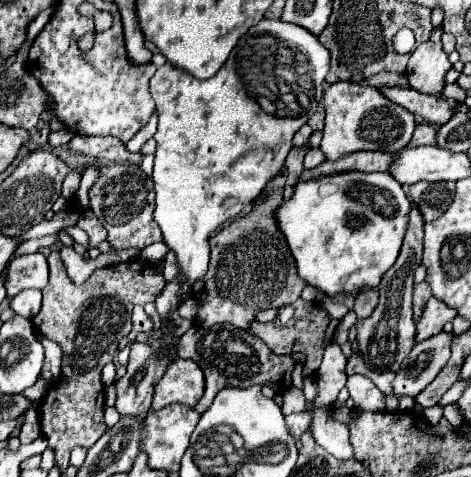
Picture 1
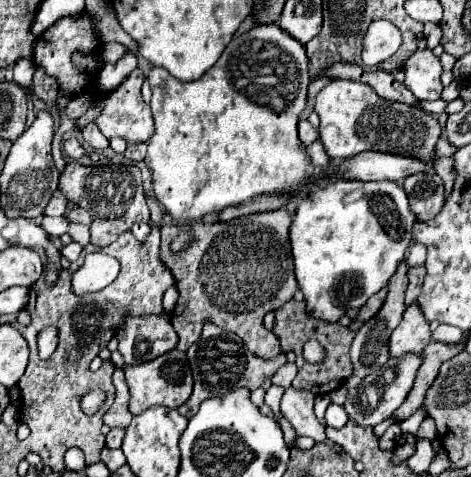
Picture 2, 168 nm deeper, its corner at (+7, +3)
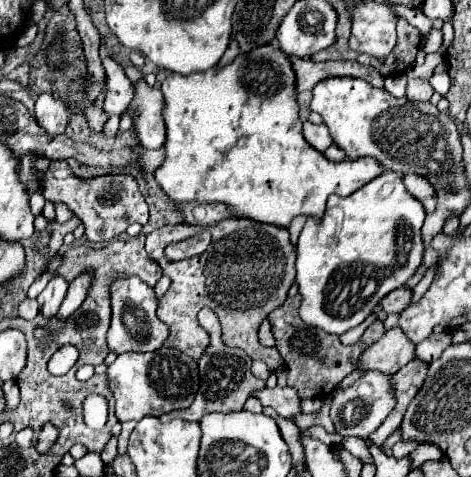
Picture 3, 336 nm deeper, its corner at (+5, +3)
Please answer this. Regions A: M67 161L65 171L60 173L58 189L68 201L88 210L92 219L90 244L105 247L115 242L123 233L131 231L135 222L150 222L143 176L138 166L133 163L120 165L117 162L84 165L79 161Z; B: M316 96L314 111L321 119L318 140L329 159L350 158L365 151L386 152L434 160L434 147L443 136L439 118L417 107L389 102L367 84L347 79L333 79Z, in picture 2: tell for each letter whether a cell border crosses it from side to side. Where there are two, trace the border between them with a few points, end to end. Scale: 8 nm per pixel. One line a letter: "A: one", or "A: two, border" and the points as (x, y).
A: one
B: one

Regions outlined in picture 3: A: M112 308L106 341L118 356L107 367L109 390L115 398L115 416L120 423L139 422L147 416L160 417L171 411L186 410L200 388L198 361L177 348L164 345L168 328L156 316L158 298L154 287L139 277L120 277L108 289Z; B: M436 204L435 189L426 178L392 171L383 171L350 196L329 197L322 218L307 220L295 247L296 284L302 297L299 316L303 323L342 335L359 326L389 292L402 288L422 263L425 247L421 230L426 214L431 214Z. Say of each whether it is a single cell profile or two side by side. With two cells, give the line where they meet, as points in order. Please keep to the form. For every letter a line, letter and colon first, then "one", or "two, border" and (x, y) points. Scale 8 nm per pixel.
A: two, border (163, 346), (151, 351), (126, 351), (118, 355)
B: two, border (402, 175), (404, 187), (420, 203), (426, 213)

